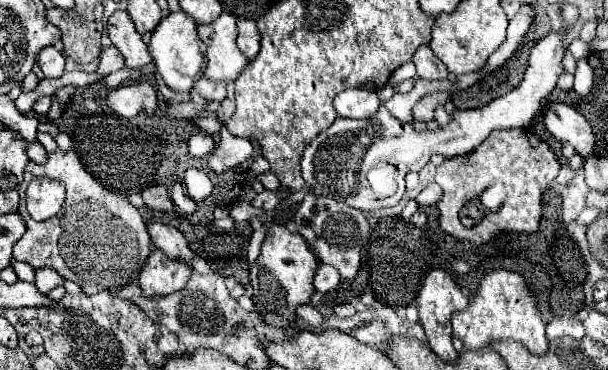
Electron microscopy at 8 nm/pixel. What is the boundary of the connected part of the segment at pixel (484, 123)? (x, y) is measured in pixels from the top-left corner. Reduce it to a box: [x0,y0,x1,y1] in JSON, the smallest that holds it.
[302,33,566,211]

